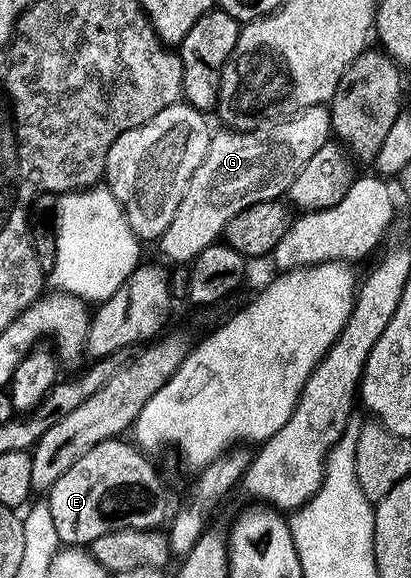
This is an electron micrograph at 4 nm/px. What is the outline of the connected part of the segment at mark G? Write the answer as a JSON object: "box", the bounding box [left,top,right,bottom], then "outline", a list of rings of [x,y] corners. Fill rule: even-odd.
{"box":[157,105,331,264],"outline":[[[323,105],[307,107],[298,115],[280,118],[270,125],[256,126],[253,131],[216,130],[211,136],[209,149],[201,165],[197,165],[193,177],[187,182],[181,205],[177,205],[177,213],[173,213],[169,229],[165,229],[163,236],[157,240],[160,253],[175,263],[190,264],[192,259],[224,234],[227,223],[235,214],[248,209],[249,205],[264,203],[266,199],[278,200],[286,196],[287,188],[291,186],[297,173],[301,173],[309,157],[313,157],[313,153],[317,153],[317,149],[321,149],[321,145],[328,143],[331,138],[331,113]]]}

